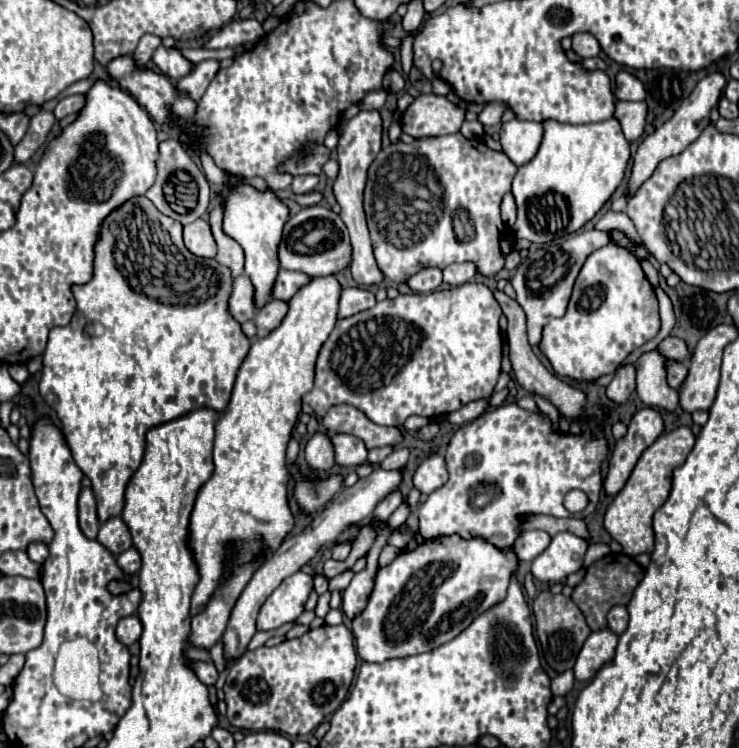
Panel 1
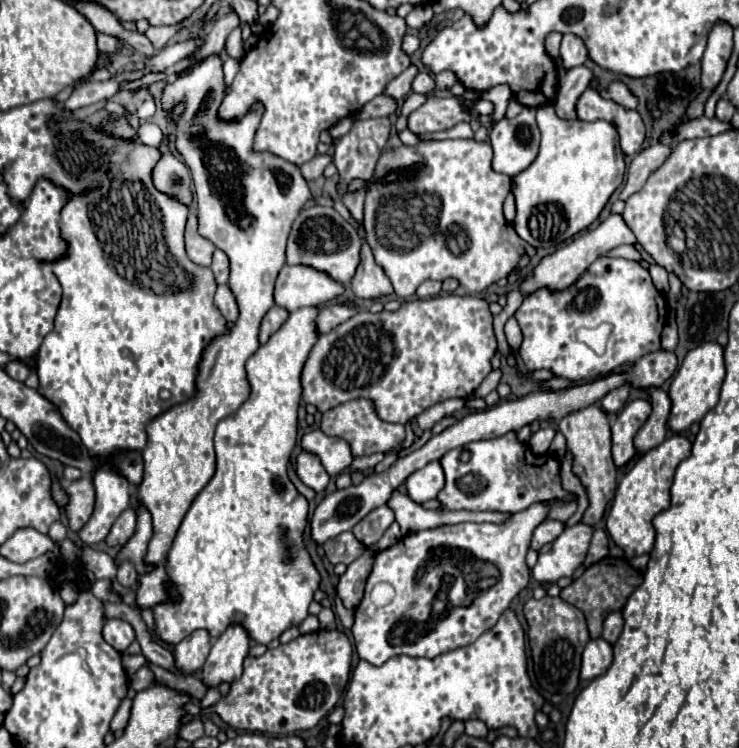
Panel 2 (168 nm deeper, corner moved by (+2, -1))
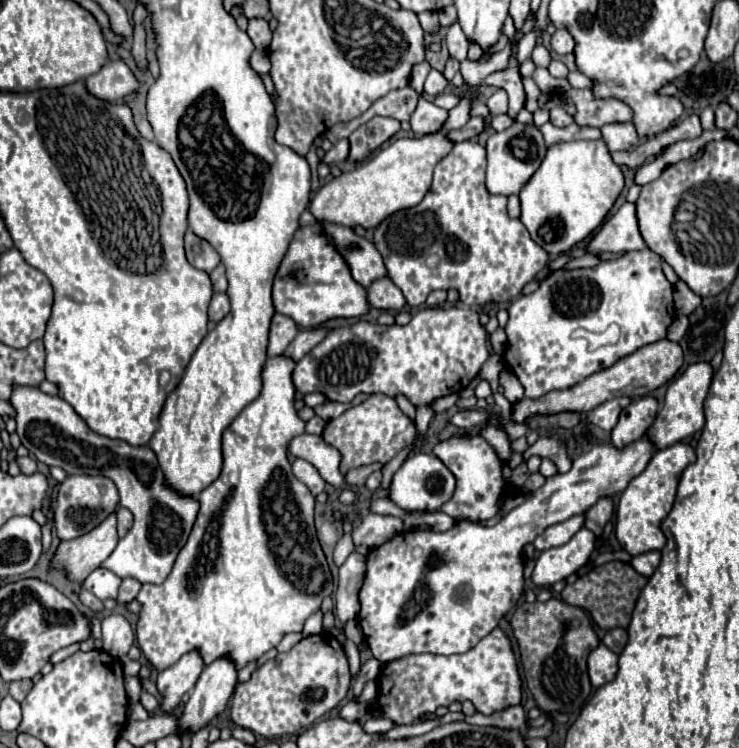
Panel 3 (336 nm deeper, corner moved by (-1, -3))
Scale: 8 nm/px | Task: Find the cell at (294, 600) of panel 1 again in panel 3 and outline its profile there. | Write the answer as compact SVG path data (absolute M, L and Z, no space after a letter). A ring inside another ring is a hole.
M271 357L267 359L265 363L265 369L263 369L263 391L261 395L249 403L241 415L225 429L223 433L223 471L221 475L201 491L199 495L199 503L201 503L201 509L199 509L199 515L197 515L197 521L193 525L193 531L189 535L189 541L187 545L179 551L179 557L173 565L173 571L169 573L169 577L161 583L161 585L143 585L139 595L137 595L137 601L141 605L141 611L139 611L139 621L137 621L137 629L135 629L135 635L137 635L137 645L139 649L143 651L145 659L151 663L151 667L155 671L163 671L167 667L171 667L175 661L181 659L181 655L189 653L189 651L197 651L203 659L205 665L213 663L215 659L229 659L233 661L235 669L243 669L249 661L257 661L263 653L267 653L269 649L277 647L277 643L283 639L283 635L287 633L295 633L295 631L301 631L303 629L303 623L309 615L313 615L315 611L321 609L321 603L325 597L331 595L333 591L333 579L331 579L331 571L329 571L329 565L327 565L327 559L325 559L325 553L321 551L321 545L317 541L317 535L315 535L315 525L313 525L313 505L315 505L315 497L309 493L309 489L291 473L291 463L287 459L287 443L305 431L305 421L301 421L297 417L297 411L293 407L295 403L295 387L293 387L293 381L291 381L291 373L293 373L293 367L295 363L289 359L289 357ZM213 567L219 567L219 577L215 577L213 573ZM155 591L155 593L153 593Z

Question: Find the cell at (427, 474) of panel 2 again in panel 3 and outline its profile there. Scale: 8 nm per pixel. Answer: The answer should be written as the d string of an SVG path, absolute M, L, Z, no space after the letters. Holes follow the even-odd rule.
M411 453L411 457L407 457L399 471L393 475L389 499L405 511L437 511L453 497L453 491L455 477L443 465L443 461L439 461L439 457L427 453Z

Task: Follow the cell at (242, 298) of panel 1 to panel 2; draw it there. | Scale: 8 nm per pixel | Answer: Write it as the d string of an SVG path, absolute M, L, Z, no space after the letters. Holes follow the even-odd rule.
M228 285L218 287L214 303L220 309L220 313L226 317L228 323L234 323L238 319L238 303L236 303L236 297L232 295L232 289Z

